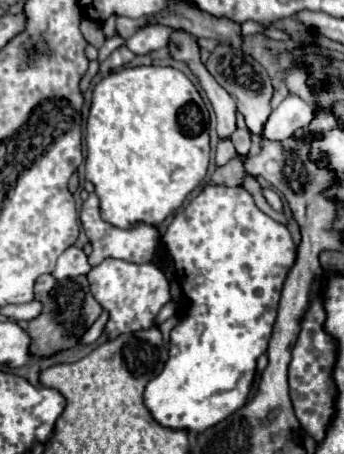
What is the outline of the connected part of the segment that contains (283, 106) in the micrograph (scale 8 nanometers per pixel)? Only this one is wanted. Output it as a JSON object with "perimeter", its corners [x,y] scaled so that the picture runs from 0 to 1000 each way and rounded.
{"perimeter":[[[837,209],[785,253],[773,284],[767,284],[767,302],[791,306],[791,311],[826,311],[837,302],[849,302],[860,289],[884,284],[890,275],[901,275],[901,267],[919,258],[919,240],[901,236],[890,222],[878,222],[872,214]]]}

